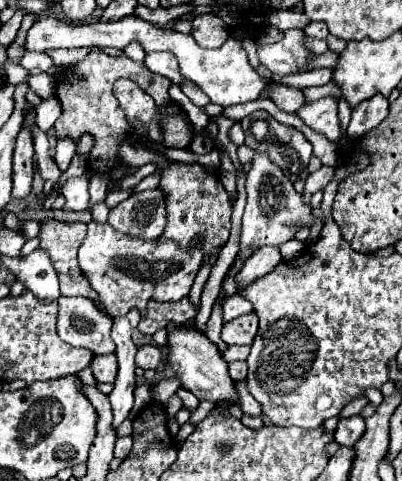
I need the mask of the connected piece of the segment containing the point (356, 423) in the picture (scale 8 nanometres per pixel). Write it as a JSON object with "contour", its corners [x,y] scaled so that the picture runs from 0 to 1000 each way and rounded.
{"contour":[[[876,865],[861,873],[846,873],[836,898],[831,898],[831,915],[846,927],[881,927],[886,915],[910,898],[910,881],[900,865]]]}

